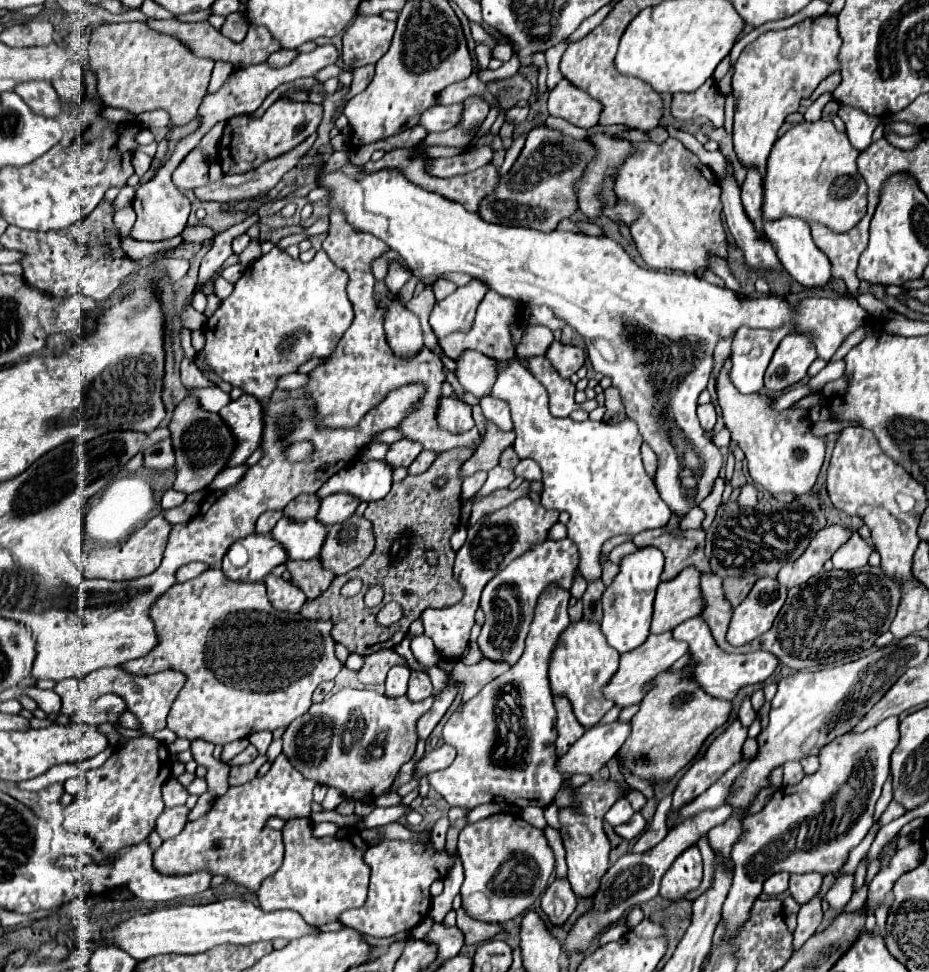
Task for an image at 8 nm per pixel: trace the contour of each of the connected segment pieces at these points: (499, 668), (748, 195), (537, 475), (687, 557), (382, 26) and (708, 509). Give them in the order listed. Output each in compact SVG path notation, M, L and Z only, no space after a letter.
M482 659L476 665L464 665L462 661L458 661L452 669L452 675L458 677L464 685L464 693L462 693L462 701L472 699L474 695L480 693L480 689L490 683L492 679L496 679L498 675L506 673L510 665L506 661L492 661L492 659Z
M750 167L742 183L742 205L746 207L746 215L750 215L750 219L754 219L758 227L764 225L760 219L760 207L762 207L762 179L760 177L762 177L760 171L754 171L754 167Z
M522 459L516 469L514 469L516 477L528 479L528 481L540 481L542 479L542 471L538 467L538 463L534 463L534 459Z
M672 513L668 525L664 529L642 531L634 537L636 547L654 545L662 549L666 557L662 581L676 577L686 567L698 567L698 571L710 571L710 565L704 557L704 531L698 529L680 529L682 515Z
M358 15L344 33L342 61L348 69L356 69L378 59L390 49L396 23L382 19L380 15Z
M716 477L712 492L700 504L700 508L706 513L706 519L704 519L701 525L701 528L705 531L710 527L715 518L716 511L721 503L724 485L726 485L724 479L722 479L722 477Z

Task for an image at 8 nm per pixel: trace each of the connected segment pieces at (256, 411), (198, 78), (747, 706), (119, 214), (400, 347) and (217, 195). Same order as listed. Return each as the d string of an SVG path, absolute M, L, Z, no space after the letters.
M244 393L220 409L220 415L226 419L234 431L234 437L238 439L238 451L234 451L228 465L242 465L262 443L262 405L256 397Z
M140 21L104 23L90 37L90 67L96 75L98 95L110 107L126 107L144 113L162 109L174 125L186 125L206 95L212 61L192 55L180 41L158 33Z
M746 697L739 709L738 718L740 719L742 725L744 727L749 728L750 725L753 723L756 716L756 712L752 708L751 700L749 697Z
M130 205L114 213L114 225L116 225L116 229L120 231L122 237L126 237L130 233L134 221L136 221L136 215L134 215L134 209Z
M376 281L374 297L376 303L386 311L384 331L394 355L400 359L410 359L418 355L418 351L424 347L418 317L410 313L402 303L398 303L396 295L386 287L384 281Z
M316 133L312 135L312 139L306 139L306 143L300 143L298 147L290 149L282 157L266 161L254 171L248 171L242 175L226 175L218 183L208 183L204 187L198 187L194 193L202 201L222 201L222 203L264 195L272 187L276 187L276 183L282 179L286 171L290 171L290 167L294 167L294 163L298 163L298 159L312 147L314 139L316 139Z

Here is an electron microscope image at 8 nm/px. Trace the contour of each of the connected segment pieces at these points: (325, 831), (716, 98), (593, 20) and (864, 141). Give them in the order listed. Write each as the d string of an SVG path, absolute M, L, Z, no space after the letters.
M324 821L324 823L316 823L314 825L314 835L318 837L326 837L326 835L334 835L338 831L338 825L332 821Z
M708 79L698 91L674 93L670 111L676 119L708 117L715 128L720 128L724 123L724 97L718 95L716 81Z
M606 5L606 7L602 7L600 11L596 11L592 17L584 19L584 21L580 23L580 27L578 27L578 29L576 29L568 39L570 39L570 41L578 41L578 39L582 39L590 29L594 29L594 27L596 27L596 25L598 25L606 15L608 15L610 9L612 9L612 5Z
M842 105L838 115L842 117L842 121L846 123L846 129L848 129L848 137L850 137L850 143L858 149L858 151L864 151L872 141L872 131L882 123L880 117L872 117L872 115L866 115L864 111L860 109L852 109L852 107L846 107Z

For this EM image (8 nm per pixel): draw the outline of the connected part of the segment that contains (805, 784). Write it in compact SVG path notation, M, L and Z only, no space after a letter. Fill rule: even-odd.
M890 717L864 733L846 733L826 743L818 753L820 767L816 773L804 775L804 779L798 785L778 789L760 813L746 815L746 819L742 819L742 835L732 845L730 851L730 859L734 861L734 881L722 909L724 913L722 917L726 919L730 929L746 921L746 913L750 911L754 899L762 893L762 883L770 875L778 871L786 871L786 873L816 871L820 875L826 875L826 873L836 873L844 865L848 853L866 837L866 833L874 825L872 821L874 803L878 801L882 785L890 775L890 755L900 739L898 725L900 719ZM802 823L806 823L806 837L788 837L788 833L798 831Z

